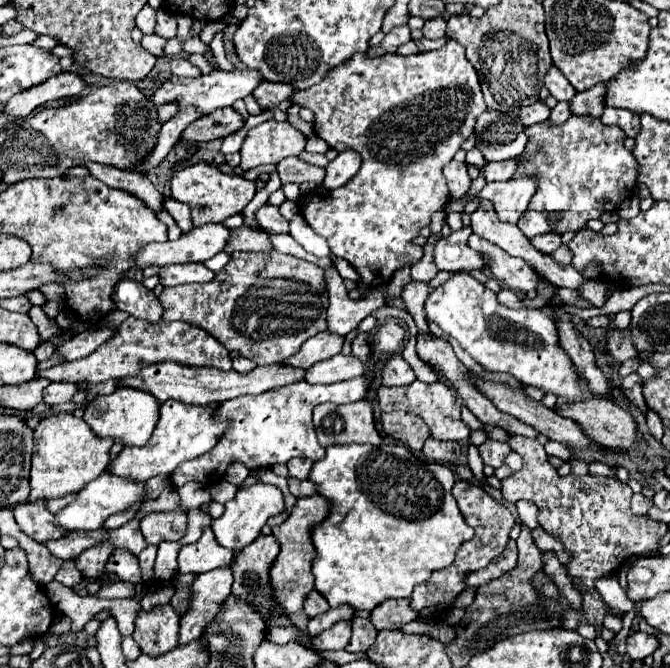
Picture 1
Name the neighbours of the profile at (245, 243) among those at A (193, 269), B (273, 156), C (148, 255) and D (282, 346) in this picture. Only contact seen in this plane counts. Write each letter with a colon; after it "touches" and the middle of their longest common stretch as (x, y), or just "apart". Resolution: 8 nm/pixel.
A: apart
B: apart
C: touches (228, 239)
D: touches (251, 251)

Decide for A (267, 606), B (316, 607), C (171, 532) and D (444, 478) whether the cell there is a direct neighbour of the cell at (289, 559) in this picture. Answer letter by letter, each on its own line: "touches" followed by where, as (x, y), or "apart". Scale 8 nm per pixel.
A: touches (270, 574)
B: touches (305, 597)
C: apart
D: touches (311, 537)

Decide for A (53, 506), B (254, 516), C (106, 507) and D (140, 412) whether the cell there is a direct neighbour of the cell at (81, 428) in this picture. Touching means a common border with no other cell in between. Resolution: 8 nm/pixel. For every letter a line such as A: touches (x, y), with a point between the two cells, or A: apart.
A: touches (62, 496)
B: apart
C: touches (91, 480)
D: touches (94, 432)

